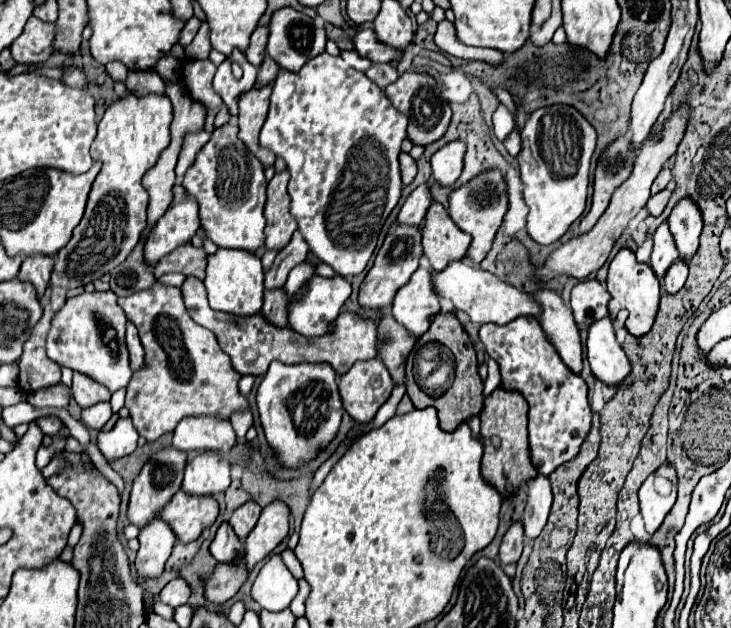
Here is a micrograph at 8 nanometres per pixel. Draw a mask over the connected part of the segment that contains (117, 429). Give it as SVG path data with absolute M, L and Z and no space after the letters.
M120 418L110 432L98 434L98 448L108 462L128 456L136 450L136 428L132 426L130 418Z

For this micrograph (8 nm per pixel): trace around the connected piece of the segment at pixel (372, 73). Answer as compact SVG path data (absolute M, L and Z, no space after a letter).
M390 64L372 66L372 68L368 68L368 70L366 70L366 74L368 74L368 78L370 78L374 84L378 84L382 90L384 90L388 84L392 84L392 82L398 78L396 68L392 68Z

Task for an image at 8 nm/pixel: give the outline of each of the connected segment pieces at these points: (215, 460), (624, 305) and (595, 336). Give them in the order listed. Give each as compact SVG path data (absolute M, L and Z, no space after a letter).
M216 452L196 454L184 474L182 490L194 496L212 496L224 492L230 486L232 464Z
M622 248L610 264L606 288L610 292L610 304L608 304L610 318L614 320L620 310L626 310L628 318L624 322L624 328L636 338L648 334L654 324L654 316L658 312L658 302L660 302L660 282L656 274L652 274L652 270L646 264L640 264L632 250Z
M608 316L590 326L586 356L592 374L606 386L620 386L630 374L630 362L622 346L616 342L612 320Z

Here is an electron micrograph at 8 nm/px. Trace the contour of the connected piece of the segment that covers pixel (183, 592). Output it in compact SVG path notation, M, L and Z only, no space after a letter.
M174 578L174 580L170 580L170 582L164 586L164 590L160 592L160 598L162 598L164 604L168 604L168 606L172 606L172 608L182 606L182 604L186 604L188 598L190 598L190 586L186 584L184 578Z

